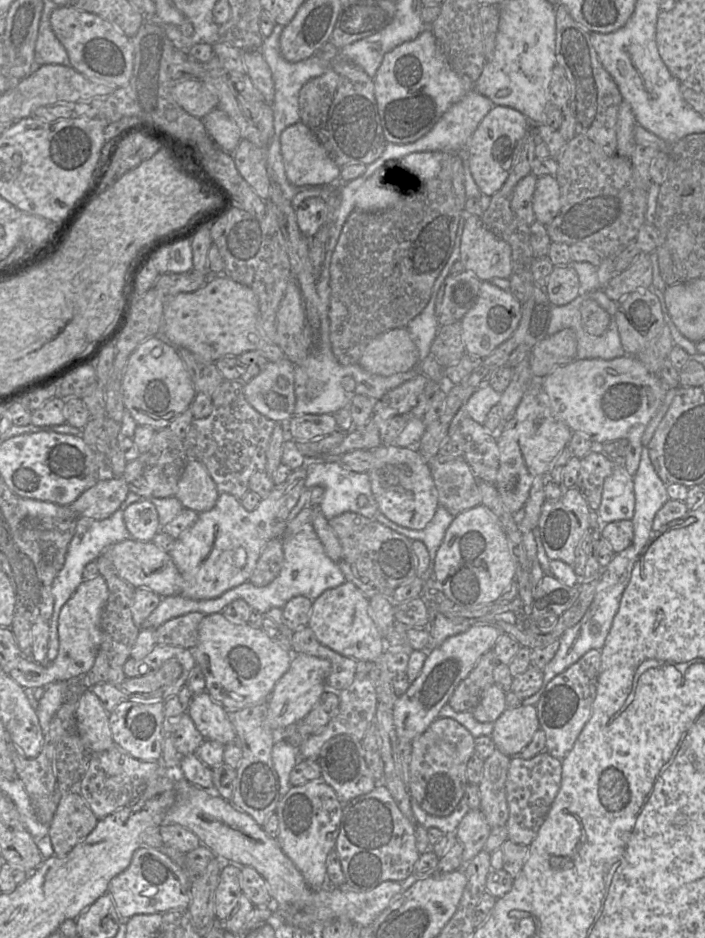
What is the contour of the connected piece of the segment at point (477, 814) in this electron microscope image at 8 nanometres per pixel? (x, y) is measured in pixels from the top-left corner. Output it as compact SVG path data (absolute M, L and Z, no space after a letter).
M470 809L462 818L456 831L456 836L463 847L461 869L485 849L490 832L491 827L480 809Z

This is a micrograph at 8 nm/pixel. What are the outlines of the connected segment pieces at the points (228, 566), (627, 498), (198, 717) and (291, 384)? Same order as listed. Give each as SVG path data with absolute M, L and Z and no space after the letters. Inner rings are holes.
M306 464L291 471L287 479L275 485L269 496L262 499L253 511L246 510L234 496L219 493L214 507L198 514L194 524L175 540L169 553L185 583L181 595L193 600L214 599L249 581L263 547L267 541L277 539L277 533L283 529L283 522L288 521L289 513L298 503L302 491L307 489L305 488L307 475Z
M615 465L612 474L604 481L602 500L596 513L606 524L620 520L632 520L634 511L633 477L625 466Z
M207 692L192 696L187 714L205 739L223 745L236 742L236 733L227 717L227 710Z
M287 357L269 361L261 372L243 385L247 402L277 424L295 415L295 364Z

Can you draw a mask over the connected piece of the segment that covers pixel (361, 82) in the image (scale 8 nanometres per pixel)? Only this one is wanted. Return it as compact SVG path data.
M336 60L324 74L307 81L299 91L298 107L300 122L313 132L340 168L357 163L369 165L381 156L386 147L373 78L350 61Z

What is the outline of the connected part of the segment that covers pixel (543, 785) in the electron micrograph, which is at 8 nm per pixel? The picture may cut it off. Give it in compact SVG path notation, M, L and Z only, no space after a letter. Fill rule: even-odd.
M546 751L531 759L511 757L506 780L509 817L506 824L508 839L529 846L535 840L557 797L562 781L562 760Z

